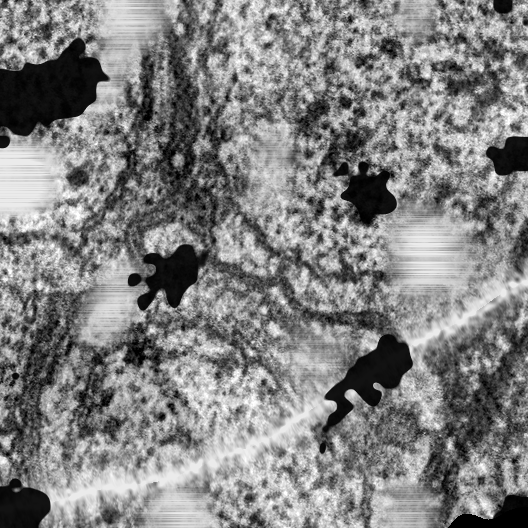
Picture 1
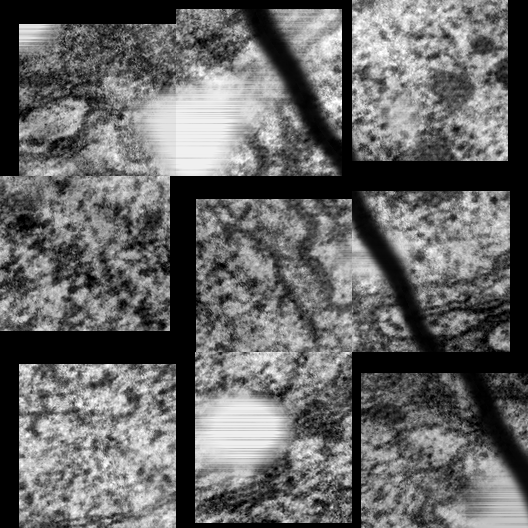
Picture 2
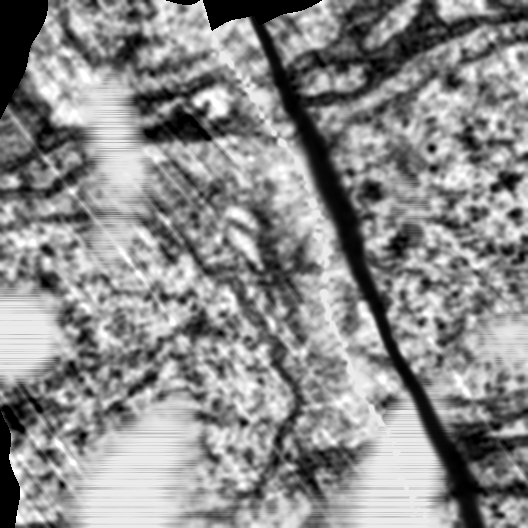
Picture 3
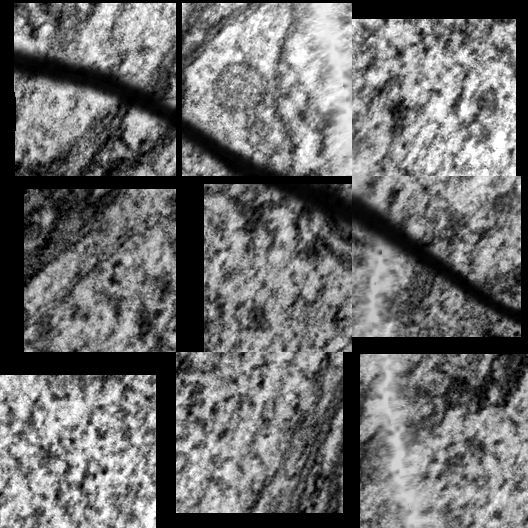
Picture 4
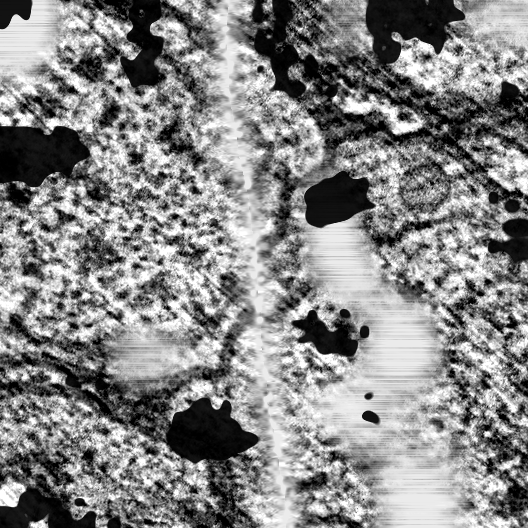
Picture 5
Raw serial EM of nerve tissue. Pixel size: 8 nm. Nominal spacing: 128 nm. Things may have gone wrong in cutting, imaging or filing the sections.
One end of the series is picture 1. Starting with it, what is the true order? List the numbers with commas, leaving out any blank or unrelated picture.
1, 3, 4, 5, 2

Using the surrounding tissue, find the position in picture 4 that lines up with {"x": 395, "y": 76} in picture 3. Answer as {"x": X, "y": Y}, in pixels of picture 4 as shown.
{"x": 58, "y": 262}

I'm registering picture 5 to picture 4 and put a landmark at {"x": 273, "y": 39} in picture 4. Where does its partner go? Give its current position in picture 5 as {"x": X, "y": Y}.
{"x": 473, "y": 210}

